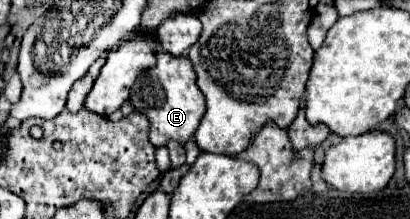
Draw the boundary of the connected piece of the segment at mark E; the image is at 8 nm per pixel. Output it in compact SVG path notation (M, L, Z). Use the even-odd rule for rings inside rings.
M156 52L156 64L148 68L138 82L130 88L130 102L132 106L142 112L150 120L150 142L154 146L166 146L166 140L178 140L186 144L186 140L196 132L206 102L204 96L198 92L194 70L188 56L170 56L168 52Z

